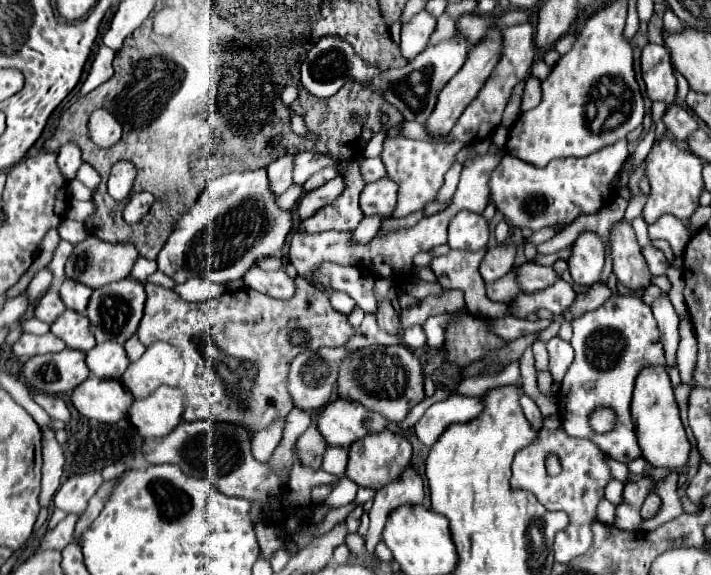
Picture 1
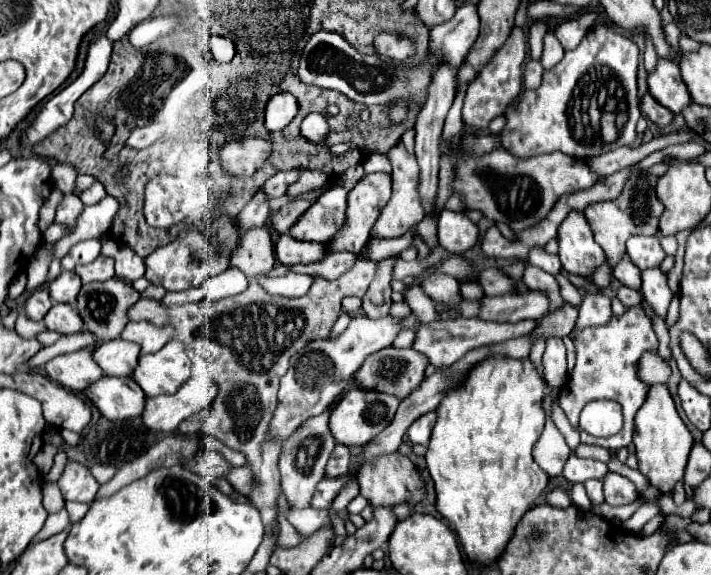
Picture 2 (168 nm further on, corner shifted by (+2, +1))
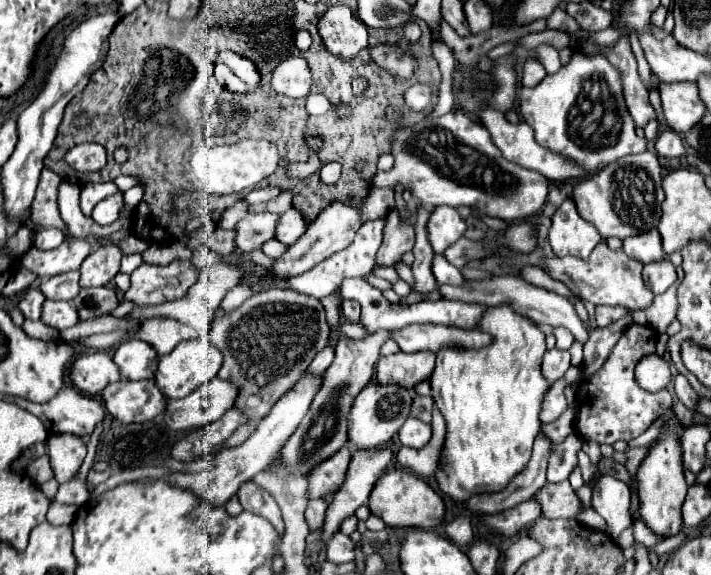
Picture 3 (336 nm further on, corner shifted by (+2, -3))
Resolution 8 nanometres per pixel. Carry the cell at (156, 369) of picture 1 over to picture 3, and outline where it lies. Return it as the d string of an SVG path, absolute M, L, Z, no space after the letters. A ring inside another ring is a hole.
M208 340L182 342L178 344L178 348L174 348L174 352L158 358L158 370L154 374L156 386L160 388L160 392L166 398L184 398L190 392L194 392L196 388L200 388L202 384L206 384L208 380L212 380L218 374L222 360L224 360L222 352Z

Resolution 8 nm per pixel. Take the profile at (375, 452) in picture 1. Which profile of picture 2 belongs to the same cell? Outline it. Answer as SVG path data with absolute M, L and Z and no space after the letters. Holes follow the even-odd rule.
M392 452L392 454L380 454L368 458L360 468L358 468L358 486L360 494L368 498L372 506L396 506L400 502L420 502L424 498L424 484L420 482L418 470L412 464L410 458L406 458L402 452Z

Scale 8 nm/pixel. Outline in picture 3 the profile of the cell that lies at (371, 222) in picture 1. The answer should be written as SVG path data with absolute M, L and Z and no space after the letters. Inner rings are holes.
M268 240L268 242L262 244L260 250L262 250L266 256L270 256L270 258L278 258L278 256L286 250L286 246L284 246L284 244L278 244L278 240Z

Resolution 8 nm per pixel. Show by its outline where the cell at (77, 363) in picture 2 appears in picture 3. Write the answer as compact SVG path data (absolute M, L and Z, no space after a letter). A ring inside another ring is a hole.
M90 352L74 360L70 378L78 390L88 396L96 396L108 384L120 380L120 370L110 352Z

